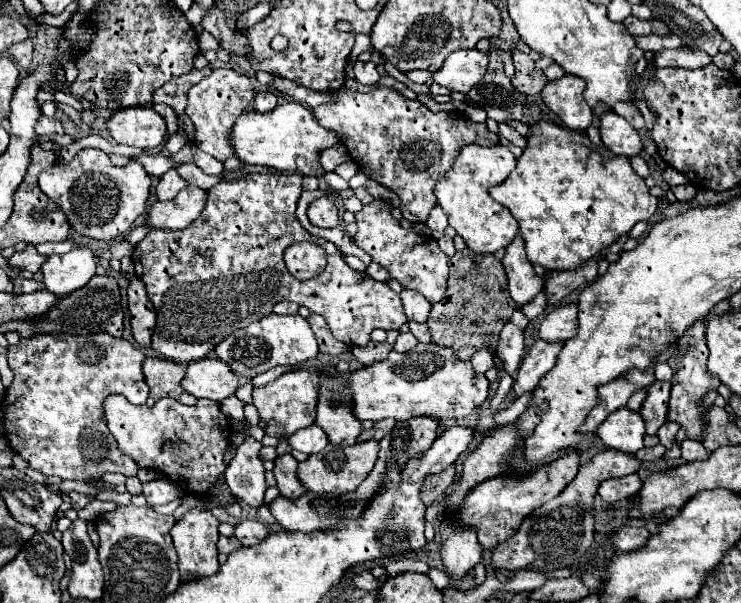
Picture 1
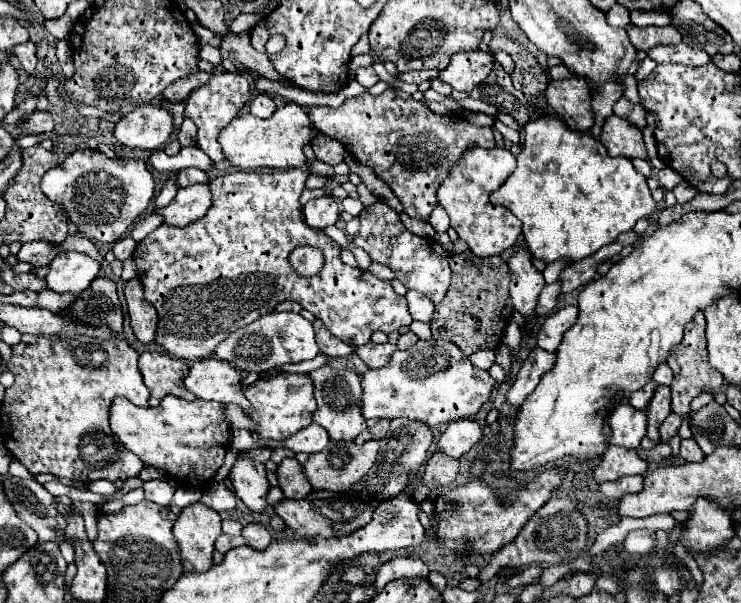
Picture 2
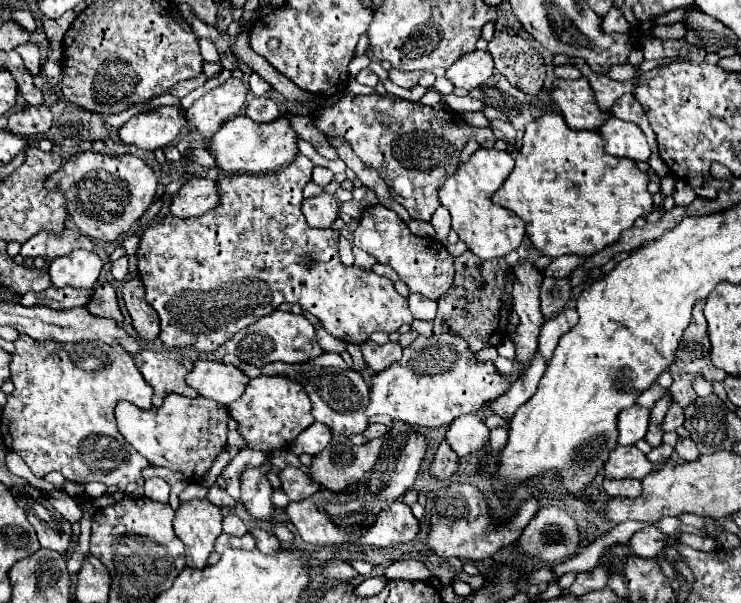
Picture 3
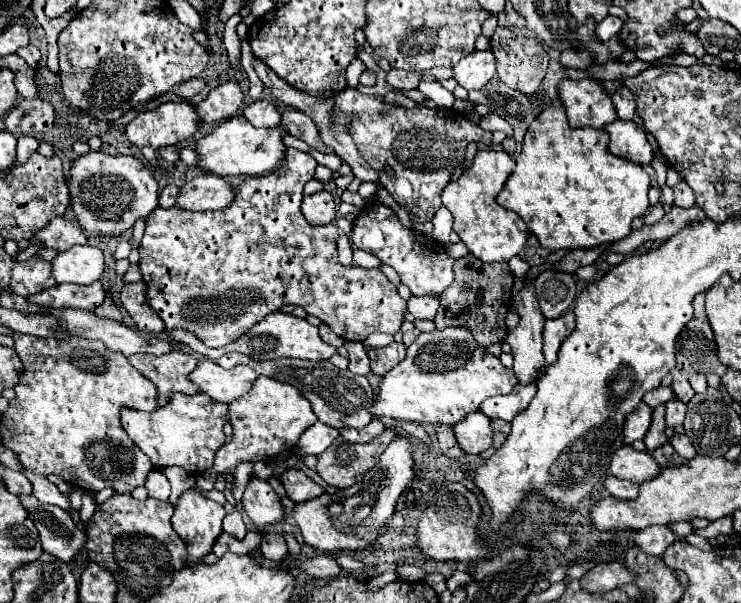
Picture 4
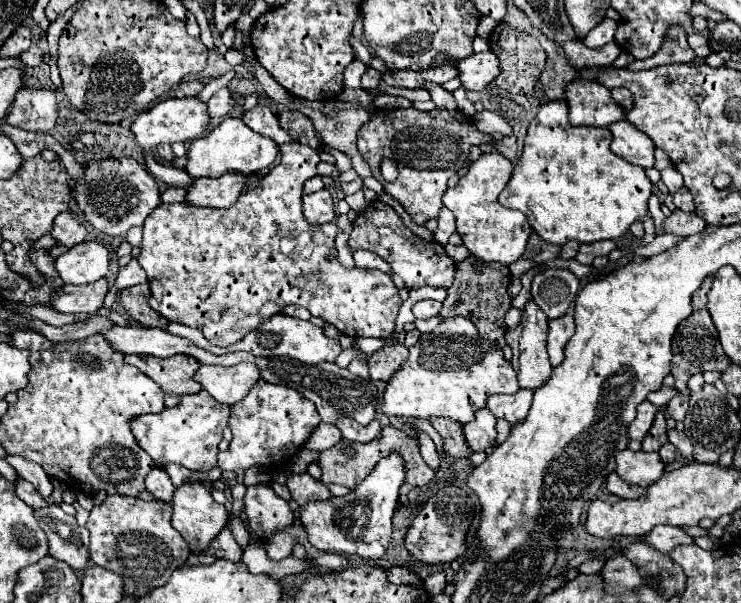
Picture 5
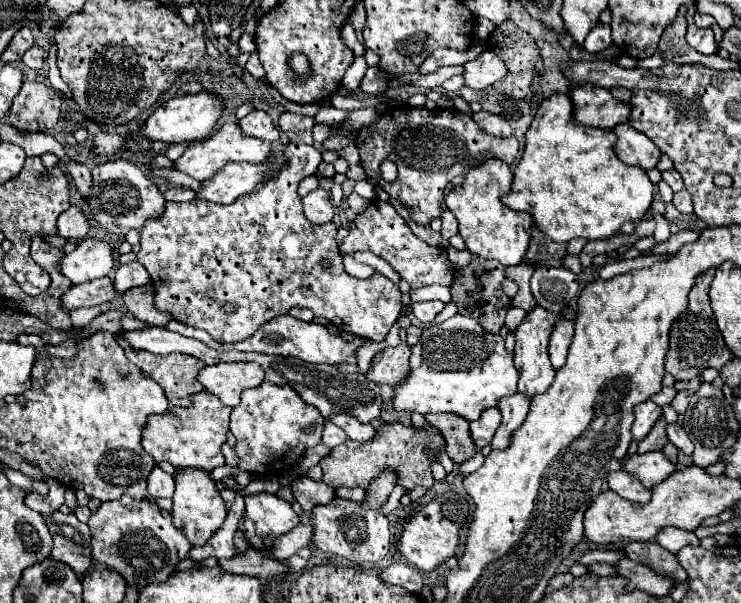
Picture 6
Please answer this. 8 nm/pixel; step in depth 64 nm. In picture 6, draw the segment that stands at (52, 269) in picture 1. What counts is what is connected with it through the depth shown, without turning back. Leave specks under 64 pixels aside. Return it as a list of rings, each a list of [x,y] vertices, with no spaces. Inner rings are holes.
[[[88,238],[82,240],[70,254],[60,260],[60,272],[72,282],[82,284],[108,276],[114,266],[112,248],[104,240]]]

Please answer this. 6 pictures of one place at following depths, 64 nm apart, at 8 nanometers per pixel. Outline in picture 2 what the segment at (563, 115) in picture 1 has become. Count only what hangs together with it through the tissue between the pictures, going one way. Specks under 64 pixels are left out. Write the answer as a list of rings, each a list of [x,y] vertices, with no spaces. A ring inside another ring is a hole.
[[[580,76],[550,80],[544,96],[568,128],[576,132],[588,132],[594,124],[594,114],[590,108],[590,88]]]

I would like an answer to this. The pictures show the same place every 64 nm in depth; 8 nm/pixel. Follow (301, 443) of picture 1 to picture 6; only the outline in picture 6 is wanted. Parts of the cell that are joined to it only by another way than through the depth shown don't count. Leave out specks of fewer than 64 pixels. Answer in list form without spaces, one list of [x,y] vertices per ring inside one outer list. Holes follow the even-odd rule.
[[[330,420],[324,424],[324,432],[322,432],[322,444],[328,446],[328,448],[334,448],[338,444],[342,444],[346,440],[346,434],[336,426],[332,424]]]

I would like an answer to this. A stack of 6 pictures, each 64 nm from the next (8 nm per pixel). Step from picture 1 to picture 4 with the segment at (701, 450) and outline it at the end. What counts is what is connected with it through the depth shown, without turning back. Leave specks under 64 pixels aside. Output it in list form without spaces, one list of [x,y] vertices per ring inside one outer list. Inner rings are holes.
[[[676,434],[670,444],[674,446],[674,450],[676,450],[682,458],[686,458],[686,460],[696,458],[696,450],[694,450],[694,446],[692,446],[692,442],[690,442],[688,436],[678,436],[678,434]]]

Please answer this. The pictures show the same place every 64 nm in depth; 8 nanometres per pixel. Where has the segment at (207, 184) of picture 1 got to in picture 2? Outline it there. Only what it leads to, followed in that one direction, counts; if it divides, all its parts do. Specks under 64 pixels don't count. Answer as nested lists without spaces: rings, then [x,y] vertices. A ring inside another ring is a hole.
[[[184,168],[178,172],[178,184],[180,186],[192,186],[192,184],[210,184],[210,178],[206,172],[198,168]]]

